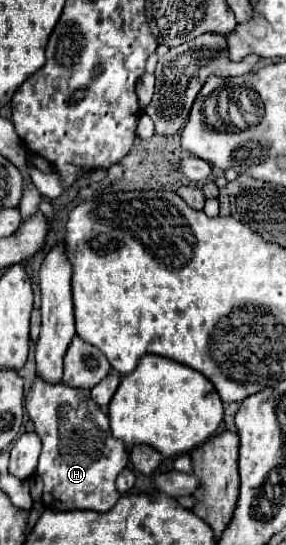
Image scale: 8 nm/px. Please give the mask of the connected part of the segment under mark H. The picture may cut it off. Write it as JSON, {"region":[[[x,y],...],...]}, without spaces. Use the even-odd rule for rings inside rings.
{"region":[[[35,376],[31,390],[25,396],[25,408],[27,408],[29,418],[35,424],[37,436],[43,442],[43,452],[39,456],[37,474],[45,482],[45,488],[43,488],[45,506],[51,510],[95,510],[95,512],[111,510],[121,498],[121,494],[115,488],[115,478],[127,466],[129,454],[123,442],[113,440],[107,414],[103,414],[101,408],[91,400],[89,390],[71,388],[71,386],[65,386],[63,382],[51,384]]]}

